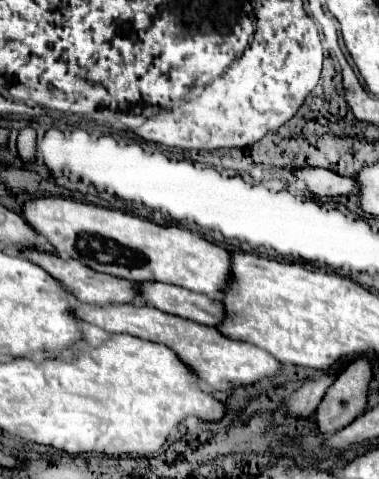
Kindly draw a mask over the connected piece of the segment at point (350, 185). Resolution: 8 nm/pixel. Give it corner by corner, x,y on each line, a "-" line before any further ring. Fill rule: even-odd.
301,168
295,172
295,176
303,178
307,182
307,188
317,196
349,196
357,194
357,190
361,188
355,178
341,176
325,168

